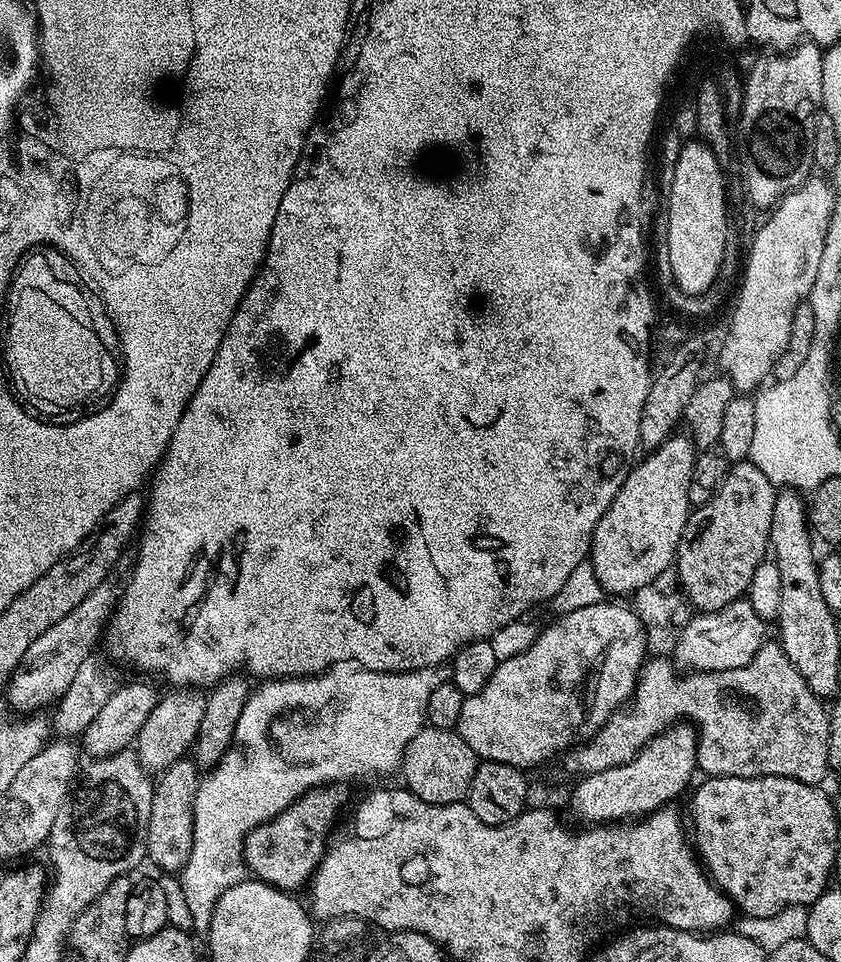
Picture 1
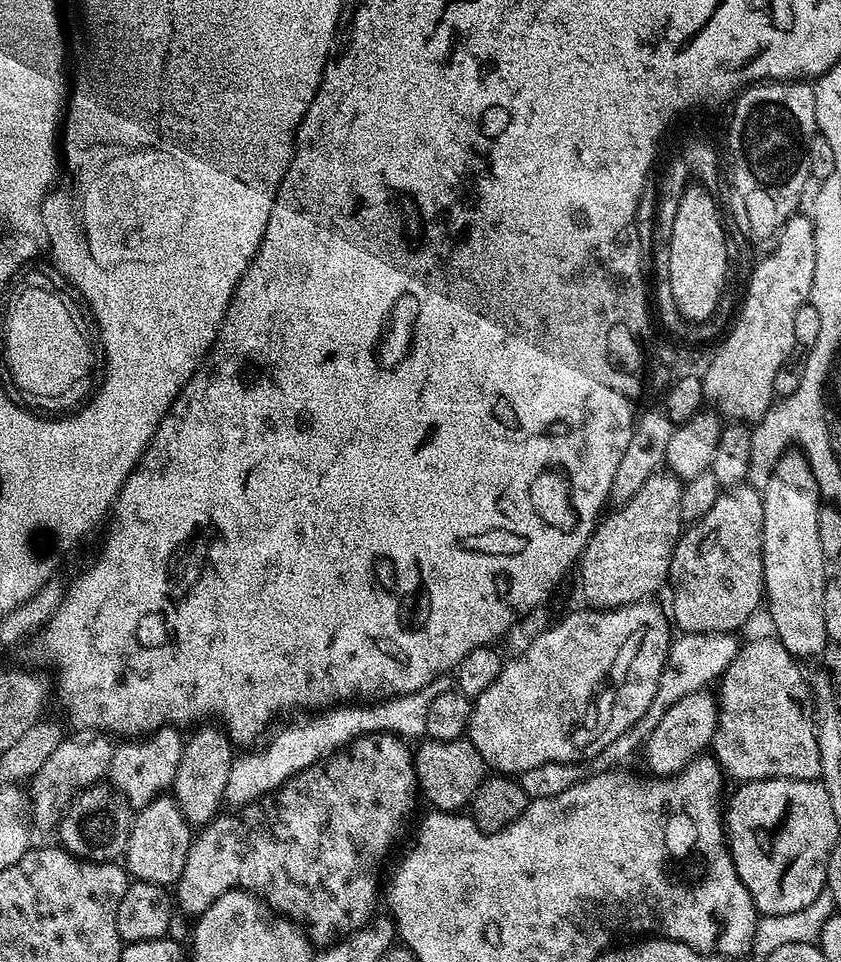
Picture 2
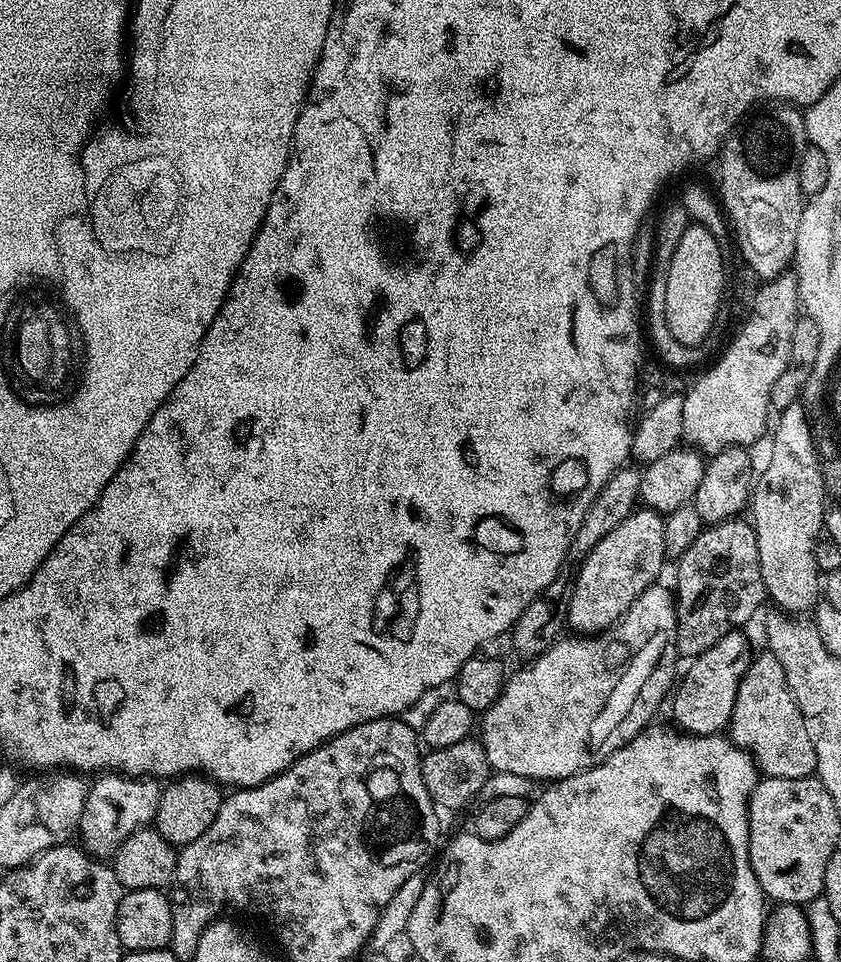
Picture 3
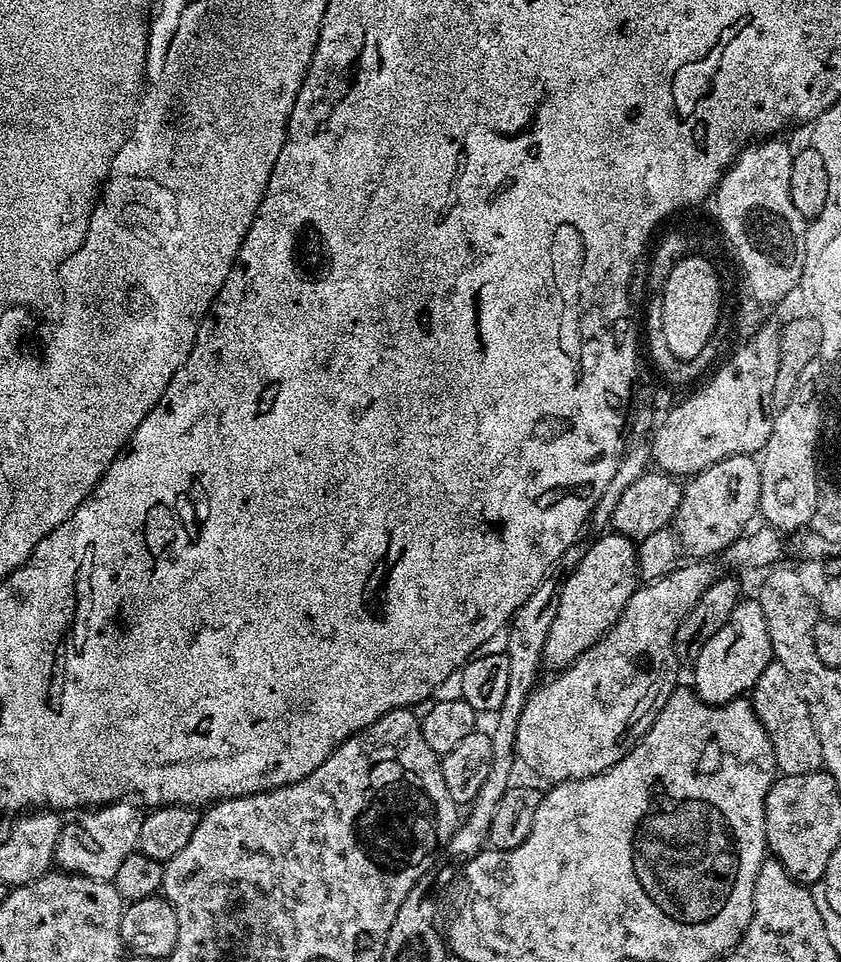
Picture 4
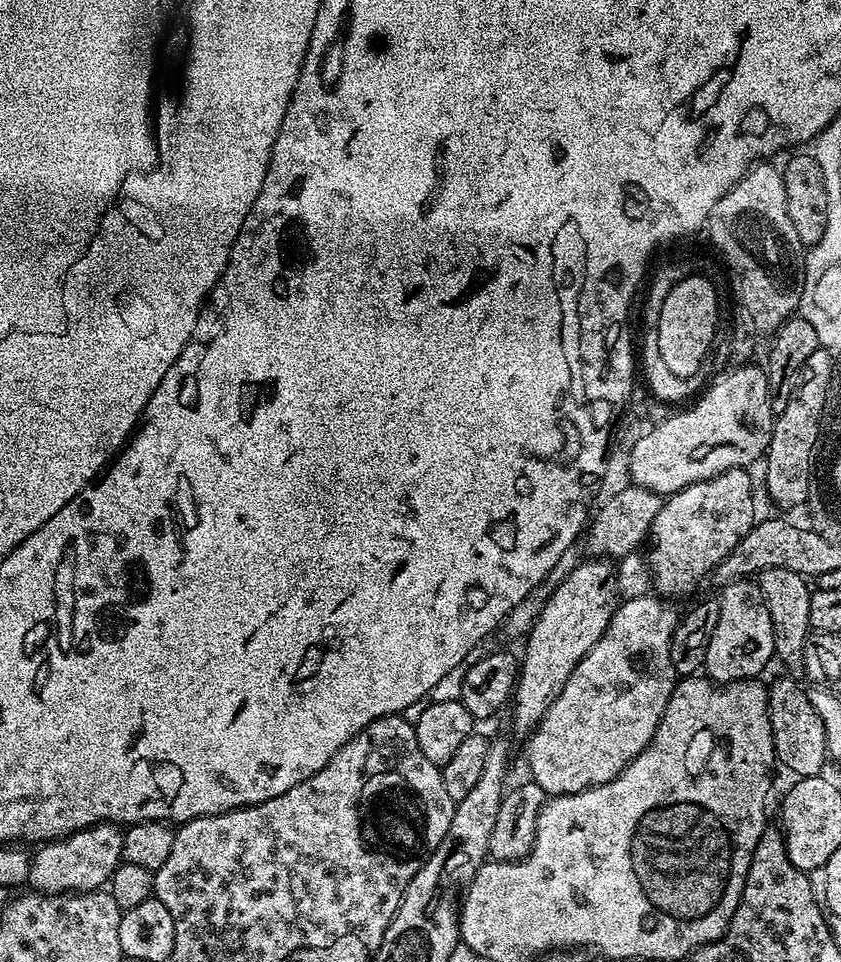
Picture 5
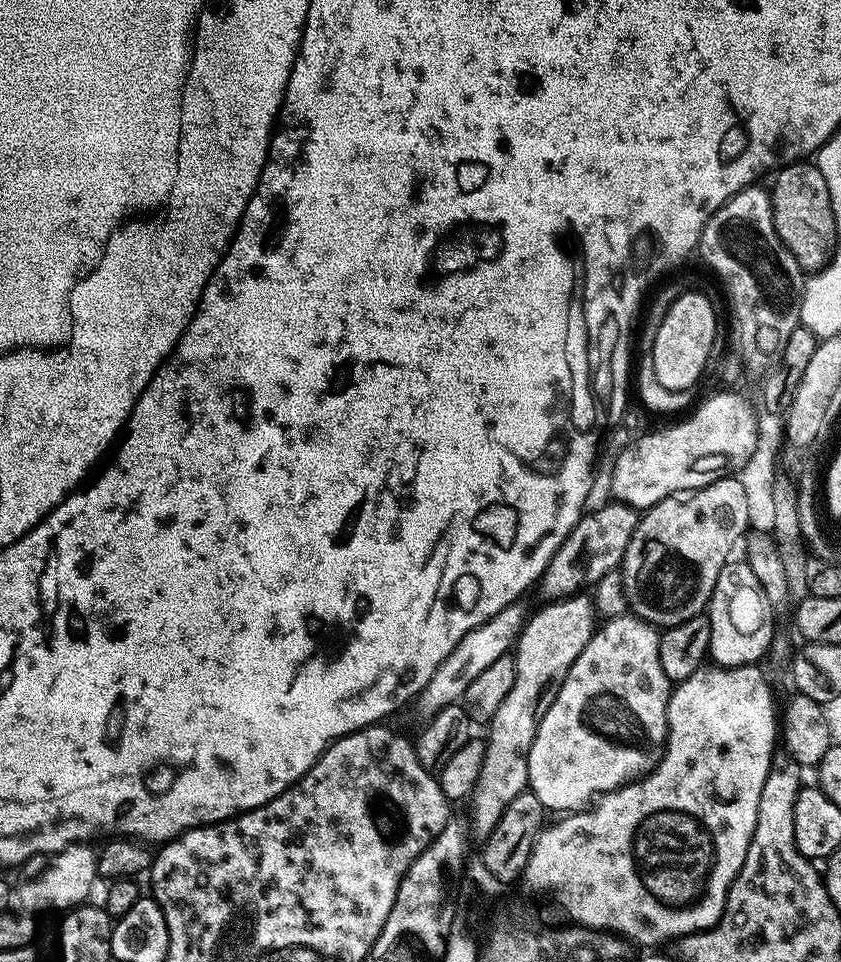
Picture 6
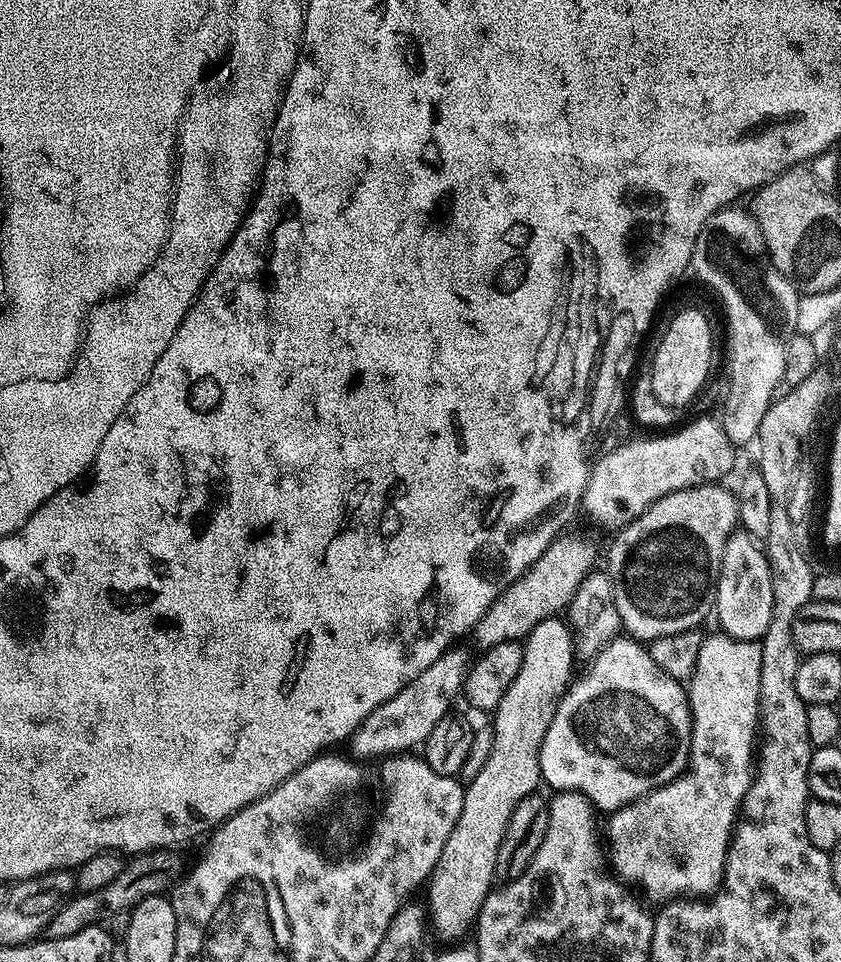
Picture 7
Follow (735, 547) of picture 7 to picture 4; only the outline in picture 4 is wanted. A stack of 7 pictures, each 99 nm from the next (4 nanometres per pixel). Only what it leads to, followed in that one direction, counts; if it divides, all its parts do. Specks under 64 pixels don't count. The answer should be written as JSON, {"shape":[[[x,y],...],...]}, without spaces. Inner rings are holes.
{"shape":[[[741,599],[734,606],[722,630],[718,630],[718,634],[714,634],[714,638],[710,638],[706,646],[702,646],[702,654],[698,654],[691,669],[692,680],[696,683],[694,691],[706,704],[729,704],[753,688],[762,670],[766,670],[766,666],[773,663],[773,660],[770,634],[766,630],[766,620],[759,599]]]}

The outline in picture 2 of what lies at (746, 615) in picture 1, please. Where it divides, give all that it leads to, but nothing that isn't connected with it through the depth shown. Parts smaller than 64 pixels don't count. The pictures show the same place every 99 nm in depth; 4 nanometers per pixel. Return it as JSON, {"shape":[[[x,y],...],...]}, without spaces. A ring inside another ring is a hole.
{"shape":[[[707,632],[707,633],[683,633],[673,639],[673,644],[668,649],[667,660],[664,663],[662,677],[659,679],[659,688],[654,699],[650,702],[650,708],[638,722],[614,738],[609,746],[604,746],[599,754],[589,761],[576,761],[574,763],[548,762],[543,766],[524,771],[519,775],[519,782],[529,799],[541,800],[546,797],[554,797],[556,794],[568,790],[570,786],[584,781],[586,777],[604,773],[615,769],[619,764],[628,759],[635,751],[643,747],[644,743],[654,734],[654,728],[658,726],[663,715],[670,706],[686,694],[701,691],[708,683],[717,681],[728,668],[730,662],[739,652],[739,639],[736,640],[733,633]]]}

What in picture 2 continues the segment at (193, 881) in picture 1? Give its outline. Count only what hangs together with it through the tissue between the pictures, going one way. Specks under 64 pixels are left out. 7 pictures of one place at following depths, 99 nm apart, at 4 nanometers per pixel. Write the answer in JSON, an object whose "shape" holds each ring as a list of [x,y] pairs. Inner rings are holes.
{"shape":[[[451,675],[439,676],[434,682],[430,682],[430,686],[417,692],[405,696],[389,695],[385,704],[345,702],[305,715],[308,716],[305,720],[286,725],[265,748],[257,747],[255,750],[245,751],[248,752],[245,756],[237,755],[233,759],[230,782],[226,782],[225,801],[232,806],[254,804],[275,792],[294,774],[314,766],[332,753],[348,747],[360,736],[369,736],[372,732],[393,732],[401,738],[423,737],[426,733],[426,710],[430,710],[430,702],[434,702],[438,694],[446,694],[453,691],[453,688],[454,680]]]}

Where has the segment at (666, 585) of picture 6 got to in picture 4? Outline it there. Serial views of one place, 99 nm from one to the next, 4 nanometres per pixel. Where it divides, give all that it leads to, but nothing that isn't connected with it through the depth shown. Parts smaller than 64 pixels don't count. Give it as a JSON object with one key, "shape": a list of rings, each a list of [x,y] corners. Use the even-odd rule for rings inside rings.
{"shape":[[[749,454],[747,456],[727,456],[724,460],[719,460],[718,462],[714,462],[708,468],[703,468],[700,472],[696,473],[695,476],[691,477],[683,485],[684,493],[682,494],[682,498],[680,499],[680,505],[676,510],[676,514],[674,517],[674,531],[676,534],[676,538],[679,541],[679,547],[683,549],[685,552],[688,551],[692,558],[712,558],[710,556],[717,554],[723,554],[730,545],[733,544],[739,536],[745,535],[748,523],[751,522],[752,519],[757,519],[758,509],[760,507],[760,465],[758,463],[757,457],[755,455]]]}

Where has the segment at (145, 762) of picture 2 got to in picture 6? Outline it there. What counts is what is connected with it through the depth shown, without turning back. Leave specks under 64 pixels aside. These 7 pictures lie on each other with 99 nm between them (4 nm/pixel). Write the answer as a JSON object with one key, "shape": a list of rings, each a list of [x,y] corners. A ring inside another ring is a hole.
{"shape":[[[87,843],[72,844],[61,852],[53,852],[39,857],[38,862],[27,865],[29,880],[24,880],[14,888],[14,900],[19,911],[24,914],[40,912],[60,912],[75,909],[83,905],[98,881],[96,871],[97,849]],[[20,904],[20,905],[19,905]],[[63,908],[68,908],[64,909]]]}

